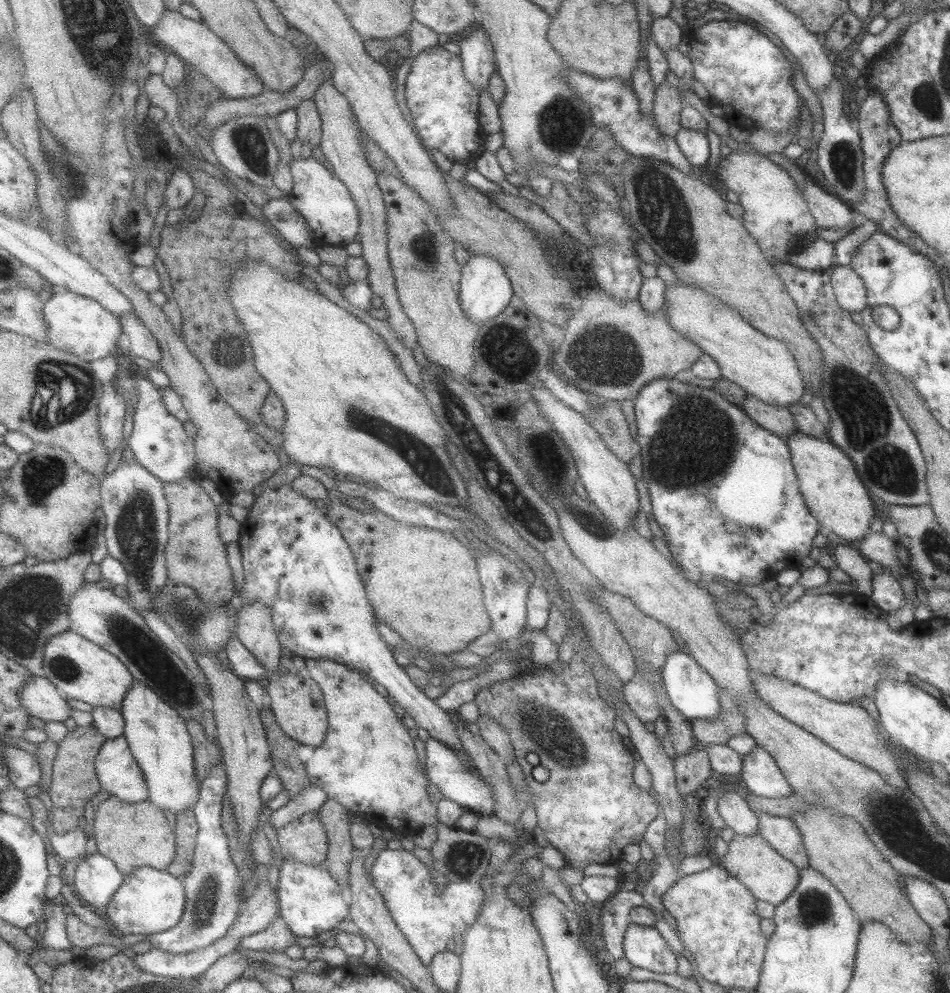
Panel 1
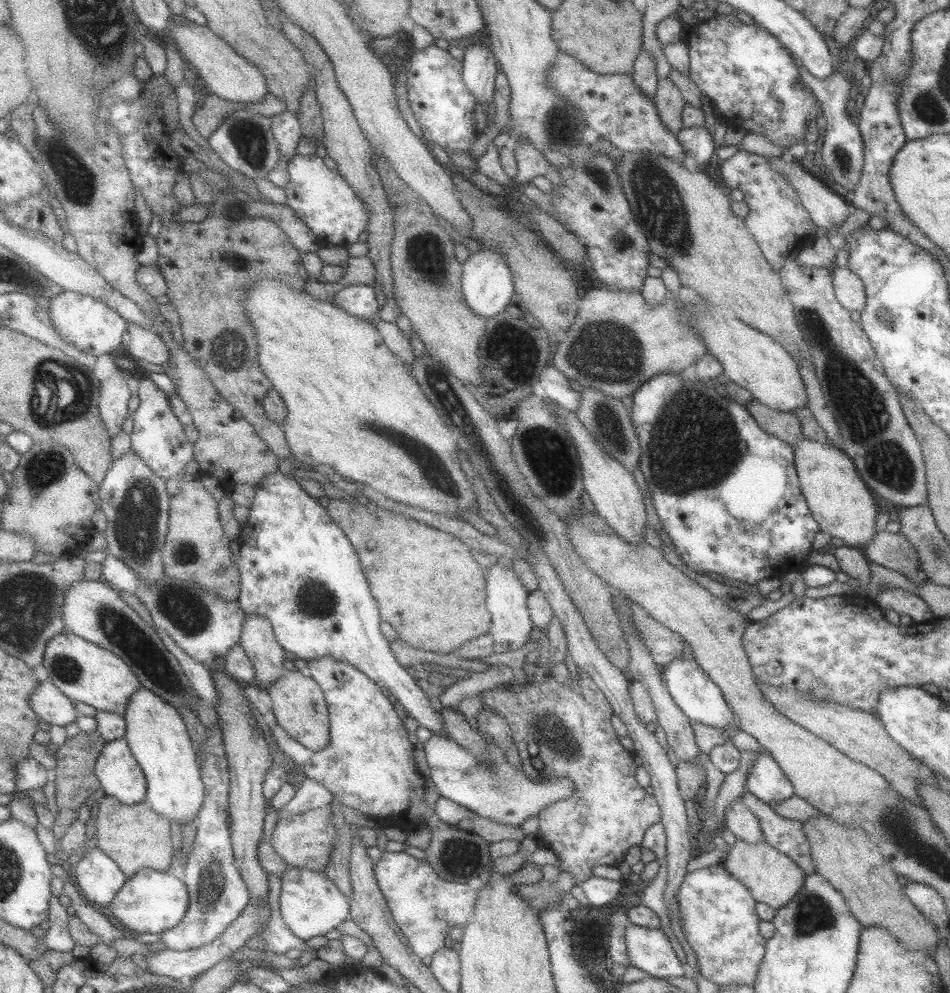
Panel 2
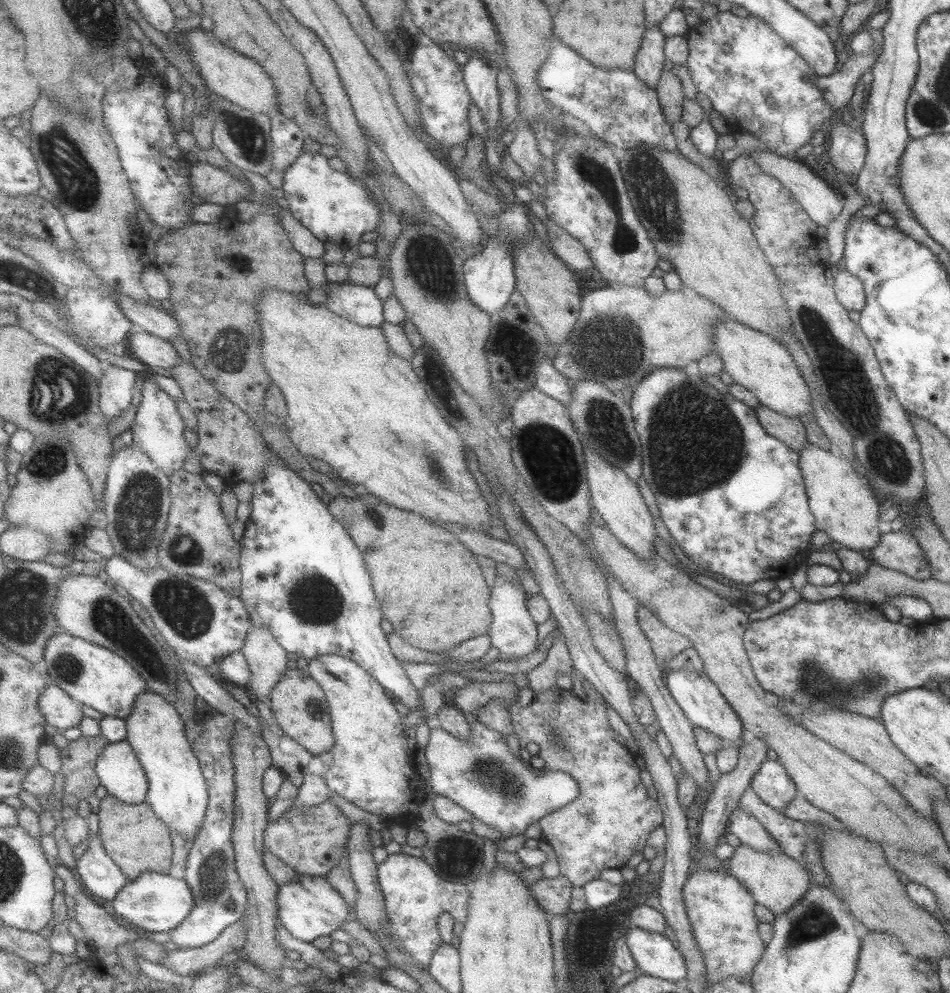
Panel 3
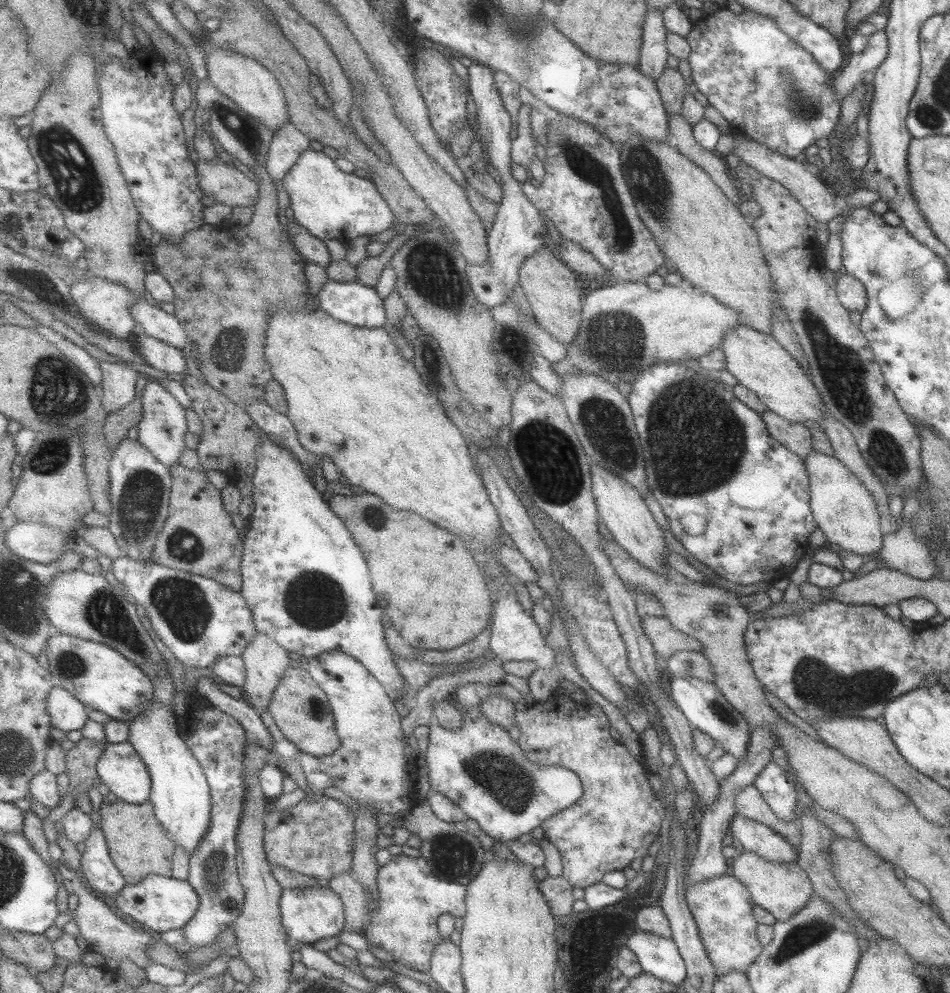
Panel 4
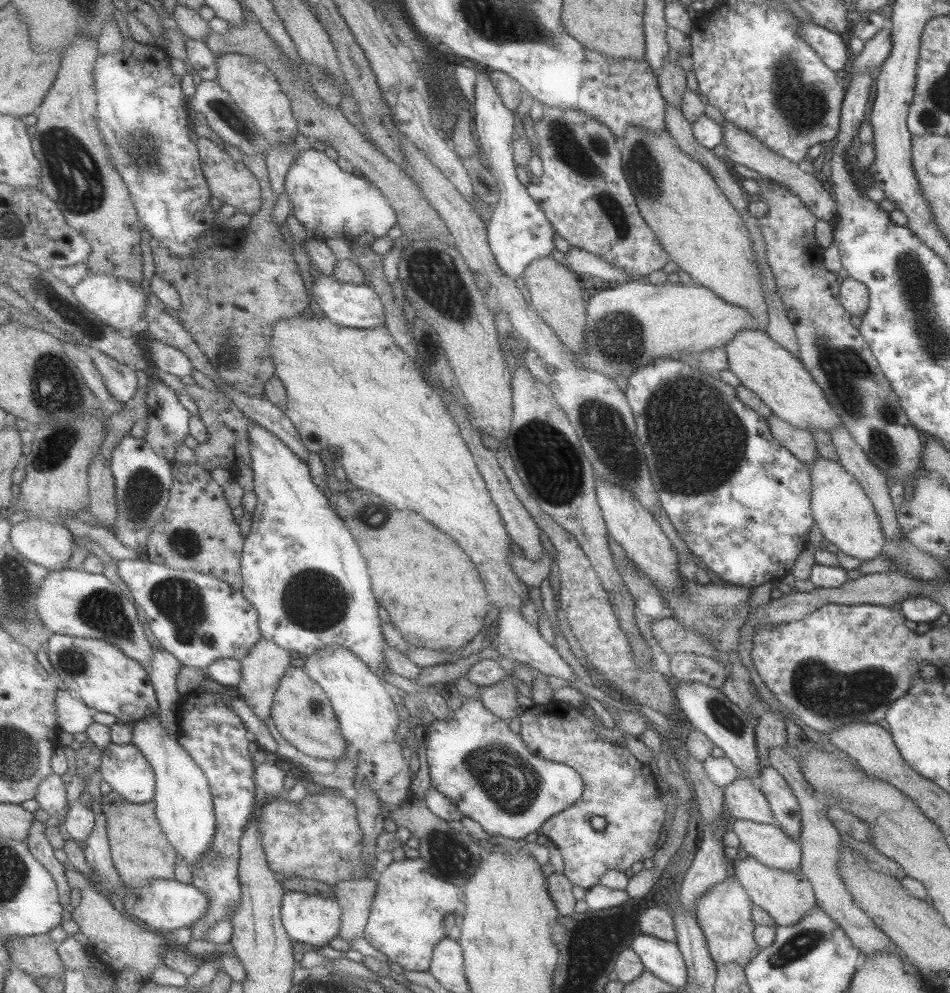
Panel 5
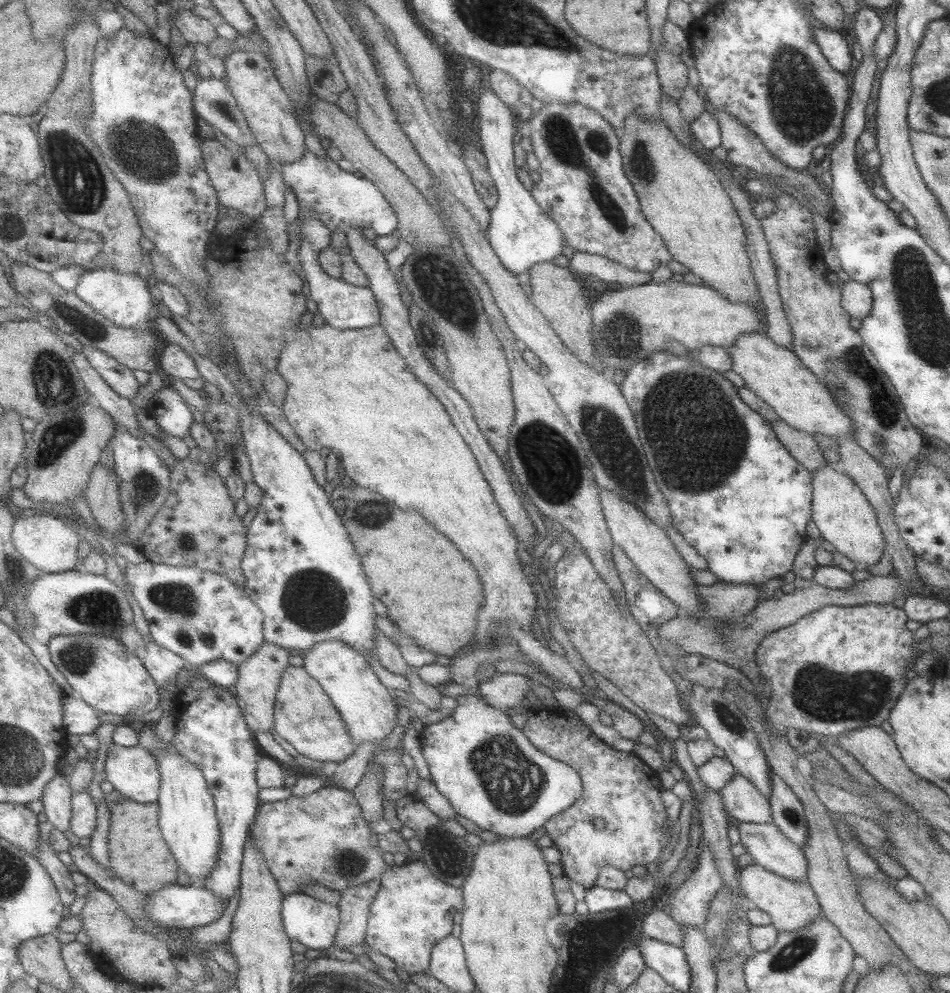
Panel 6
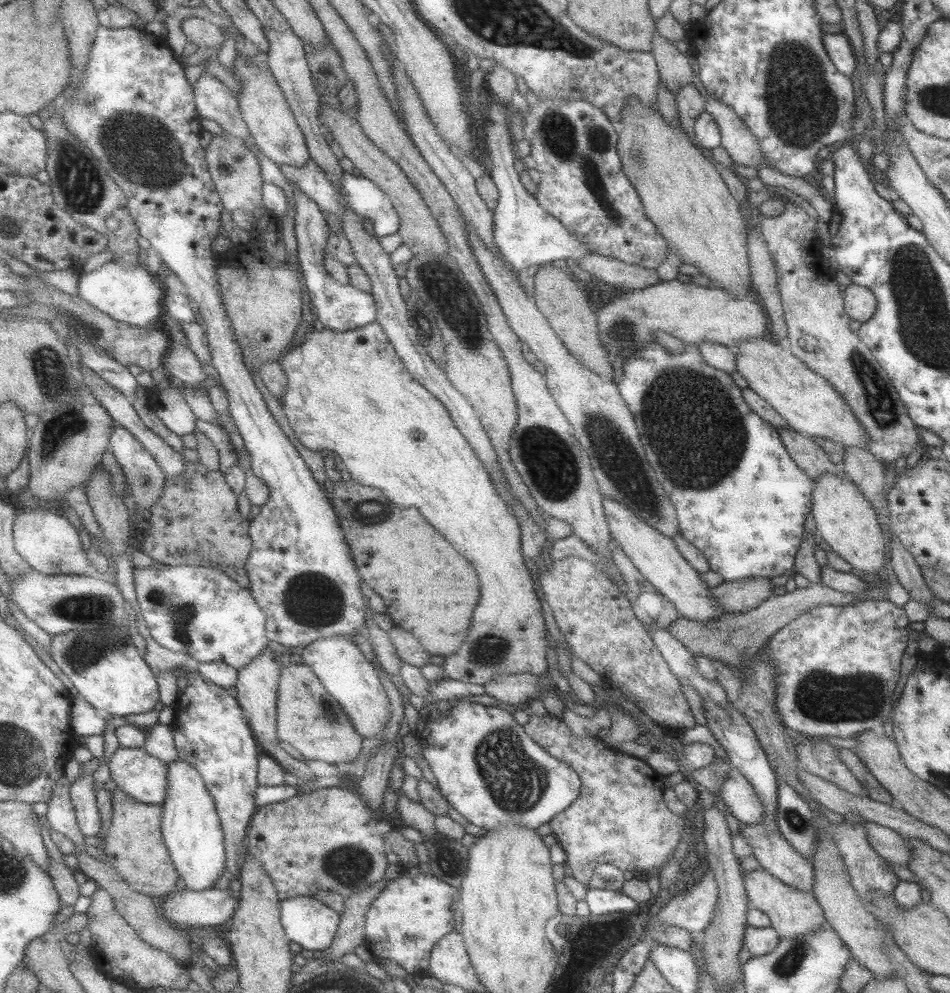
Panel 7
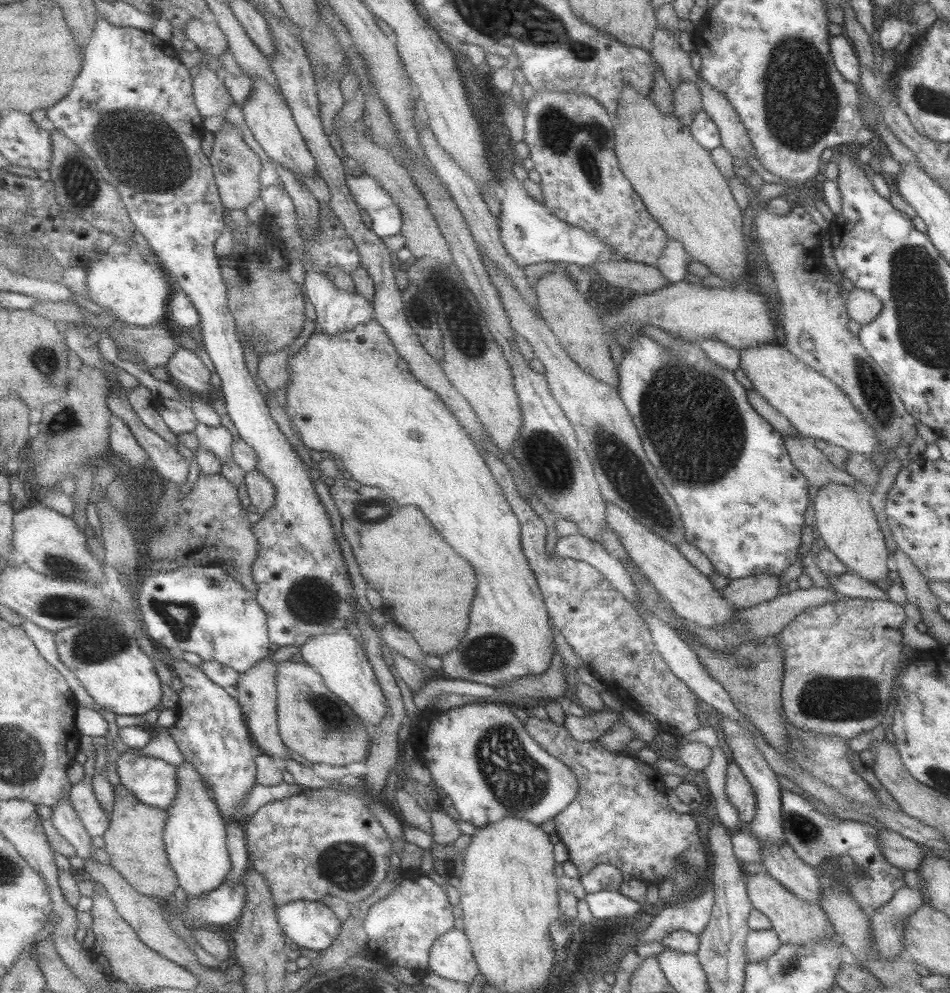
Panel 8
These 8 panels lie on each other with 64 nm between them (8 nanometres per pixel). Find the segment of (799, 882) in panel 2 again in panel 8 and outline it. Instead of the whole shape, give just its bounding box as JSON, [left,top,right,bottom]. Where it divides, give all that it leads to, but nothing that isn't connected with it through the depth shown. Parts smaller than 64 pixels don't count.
[745,873,835,944]

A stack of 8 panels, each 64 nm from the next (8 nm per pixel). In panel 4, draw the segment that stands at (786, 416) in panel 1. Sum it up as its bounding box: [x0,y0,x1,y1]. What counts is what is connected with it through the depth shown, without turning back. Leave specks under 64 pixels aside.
[759,410,811,459]

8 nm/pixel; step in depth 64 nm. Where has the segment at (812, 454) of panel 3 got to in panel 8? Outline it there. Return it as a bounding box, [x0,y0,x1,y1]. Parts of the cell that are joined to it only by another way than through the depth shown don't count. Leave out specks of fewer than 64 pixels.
[812,483,890,582]

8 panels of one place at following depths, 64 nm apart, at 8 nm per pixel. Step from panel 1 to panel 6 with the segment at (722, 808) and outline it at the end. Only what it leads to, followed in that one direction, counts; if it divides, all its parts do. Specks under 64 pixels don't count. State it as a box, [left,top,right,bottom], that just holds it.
[739,823,807,881]

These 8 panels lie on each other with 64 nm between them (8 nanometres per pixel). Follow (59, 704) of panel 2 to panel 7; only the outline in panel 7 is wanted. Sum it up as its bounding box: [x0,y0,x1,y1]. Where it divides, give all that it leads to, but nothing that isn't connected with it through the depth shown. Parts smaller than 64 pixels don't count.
[70,695,107,737]

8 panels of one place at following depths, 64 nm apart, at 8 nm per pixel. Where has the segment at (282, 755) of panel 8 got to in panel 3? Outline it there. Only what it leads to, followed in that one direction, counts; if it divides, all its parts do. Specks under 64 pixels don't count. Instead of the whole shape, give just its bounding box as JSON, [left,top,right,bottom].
[244,624,289,698]

